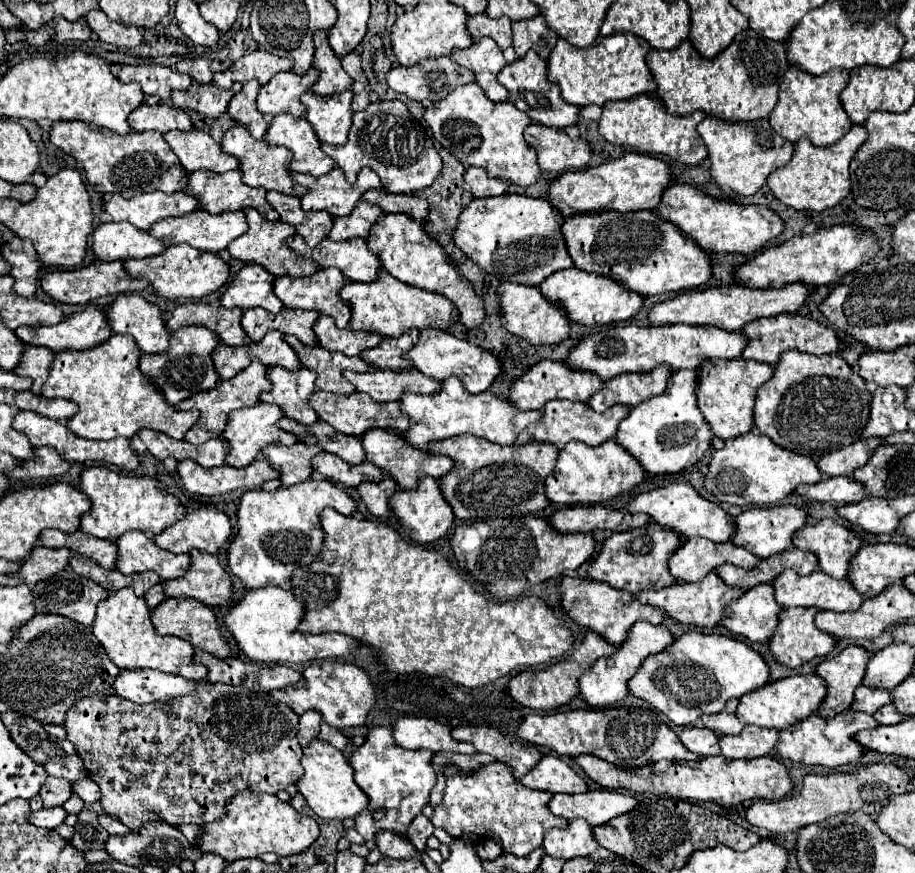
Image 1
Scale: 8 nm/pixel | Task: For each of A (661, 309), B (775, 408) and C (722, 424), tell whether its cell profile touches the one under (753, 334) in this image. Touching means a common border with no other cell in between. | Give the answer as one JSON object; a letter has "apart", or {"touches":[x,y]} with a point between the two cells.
{"A":{"touches":[768,316]},"B":{"touches":[805,352]},"C":{"touches":[757,361]}}

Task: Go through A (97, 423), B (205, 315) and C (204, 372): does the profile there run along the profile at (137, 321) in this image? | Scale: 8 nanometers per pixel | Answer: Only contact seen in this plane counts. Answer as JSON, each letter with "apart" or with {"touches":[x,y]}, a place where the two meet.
{"A":{"touches":[131,338]},"B":{"touches":[167,327]},"C":{"touches":[161,351]}}

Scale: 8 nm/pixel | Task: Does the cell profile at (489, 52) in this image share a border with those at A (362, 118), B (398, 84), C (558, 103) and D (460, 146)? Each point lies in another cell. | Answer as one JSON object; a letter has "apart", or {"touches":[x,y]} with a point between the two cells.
{"A":"apart","B":{"touches":[463,67]},"C":{"touches":[501,83]},"D":{"touches":[486,94]}}

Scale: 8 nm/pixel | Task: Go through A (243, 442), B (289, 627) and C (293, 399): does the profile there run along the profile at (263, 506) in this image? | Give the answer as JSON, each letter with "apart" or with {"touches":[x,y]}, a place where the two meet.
{"A":"apart","B":{"touches":[267,585]},"C":"apart"}

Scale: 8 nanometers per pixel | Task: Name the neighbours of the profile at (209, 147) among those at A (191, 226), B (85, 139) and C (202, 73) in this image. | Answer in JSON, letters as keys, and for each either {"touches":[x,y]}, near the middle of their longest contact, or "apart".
{"A":"apart","B":{"touches":[175,154]},"C":"apart"}

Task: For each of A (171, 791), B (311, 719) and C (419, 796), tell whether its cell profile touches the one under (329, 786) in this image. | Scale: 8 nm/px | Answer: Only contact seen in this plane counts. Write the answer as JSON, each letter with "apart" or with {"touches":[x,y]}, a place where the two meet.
{"A":{"touches":[301,764]},"B":{"touches":[310,741]},"C":{"touches":[359,788]}}

